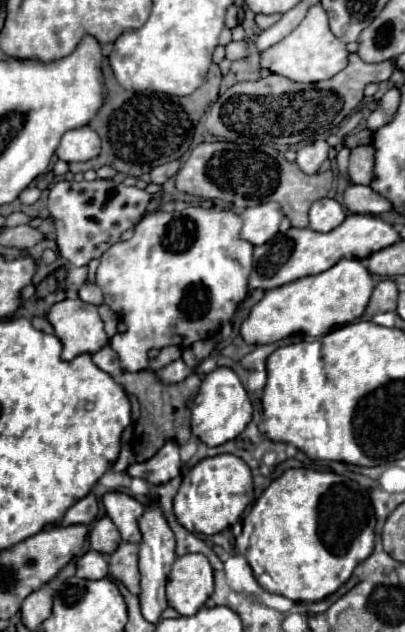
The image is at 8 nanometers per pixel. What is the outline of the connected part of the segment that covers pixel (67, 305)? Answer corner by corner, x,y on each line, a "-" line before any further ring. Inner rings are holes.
79,298
57,302
47,318
53,324
57,338
63,342
63,360
73,360
79,354
95,354
109,344
97,306

